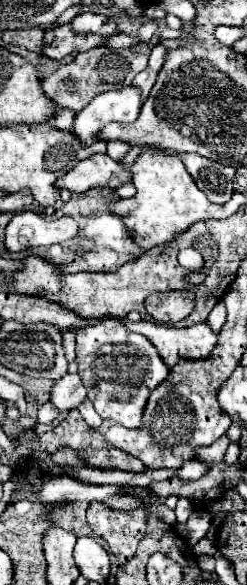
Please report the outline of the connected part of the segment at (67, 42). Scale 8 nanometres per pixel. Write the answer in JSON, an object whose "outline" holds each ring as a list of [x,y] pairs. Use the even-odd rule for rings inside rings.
{"outline":[[[58,25],[44,29],[42,41],[42,55],[50,59],[64,59],[72,51],[90,51],[94,47],[100,47],[106,39],[100,39],[100,35],[80,35],[74,33],[70,25]]]}

